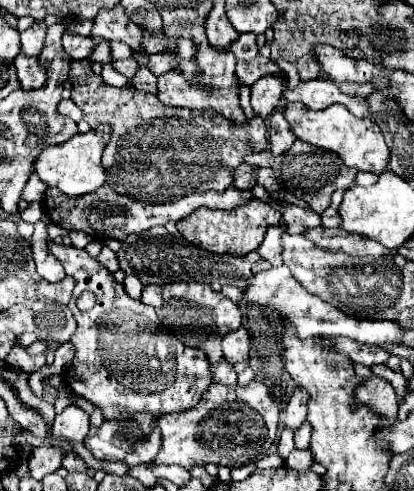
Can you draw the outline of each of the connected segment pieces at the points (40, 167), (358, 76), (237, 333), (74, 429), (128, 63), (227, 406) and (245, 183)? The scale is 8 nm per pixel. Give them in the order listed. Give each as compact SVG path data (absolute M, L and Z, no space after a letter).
M111 126L107 128L95 128L87 134L75 134L69 142L61 146L49 146L49 150L41 152L41 158L37 158L35 172L49 188L59 188L67 196L81 196L87 192L97 190L105 184L105 168L101 166L101 154L111 138Z
M315 46L315 56L333 80L341 82L369 82L373 74L381 72L379 64L371 64L365 60L351 60L341 50L333 46Z
M243 326L223 336L223 354L231 364L247 360L249 358L249 348L251 348L249 332Z
M69 404L61 414L55 416L53 422L55 436L63 436L73 442L83 442L87 432L89 432L89 414L83 412L79 406Z
M109 58L109 64L113 66L113 70L125 74L129 80L135 76L137 72L137 64L135 64L135 58L123 58L123 60L115 60L115 58Z
M251 380L245 386L223 386L213 382L195 408L165 414L157 420L165 442L155 458L155 464L179 464L191 470L193 466L205 466L209 462L229 468L257 462L275 442L279 414L279 400L259 380Z
M243 162L239 168L237 168L237 174L235 174L235 180L233 180L233 186L237 186L239 190L249 190L257 184L255 180L255 172L259 170L259 166L251 166L247 162Z

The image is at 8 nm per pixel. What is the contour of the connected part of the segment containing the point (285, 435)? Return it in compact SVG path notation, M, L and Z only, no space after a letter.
M285 428L279 436L279 442L277 442L277 454L285 460L291 454L291 450L293 450L293 430Z

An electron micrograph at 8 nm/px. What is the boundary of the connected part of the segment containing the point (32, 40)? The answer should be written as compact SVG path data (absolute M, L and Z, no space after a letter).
M37 22L37 28L27 28L25 32L21 32L21 52L29 56L39 56L43 50L45 34L47 34L45 22Z

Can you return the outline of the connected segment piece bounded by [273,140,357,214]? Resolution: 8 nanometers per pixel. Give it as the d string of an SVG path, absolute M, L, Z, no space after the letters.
M297 140L287 152L283 152L281 156L275 158L273 172L275 172L275 178L283 184L283 188L287 192L305 200L317 214L327 210L327 206L331 204L331 194L337 188L347 188L357 176L357 170L347 168L341 162L341 158L337 158L337 154L315 148L303 140Z

